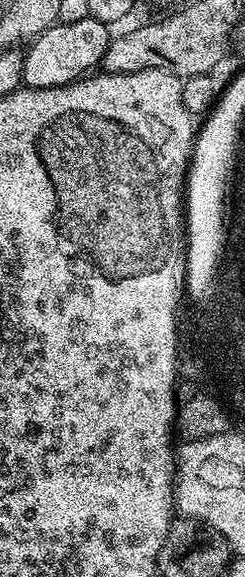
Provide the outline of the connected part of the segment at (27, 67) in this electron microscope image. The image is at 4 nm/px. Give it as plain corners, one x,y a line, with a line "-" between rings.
95,17
84,18
75,24
56,24
44,30
39,37
28,43
24,51
22,83
28,89
42,90
56,86
69,86
100,67
109,47
110,27

